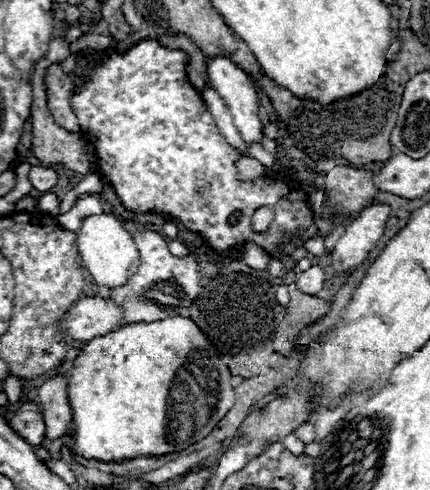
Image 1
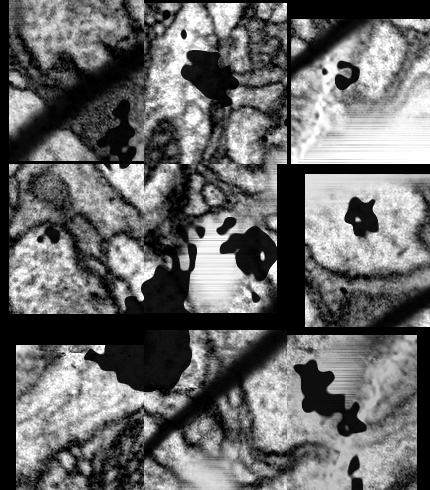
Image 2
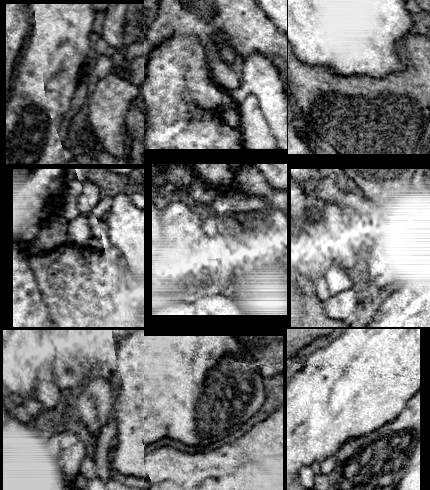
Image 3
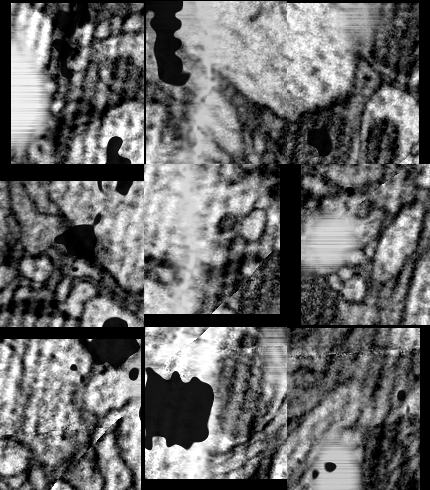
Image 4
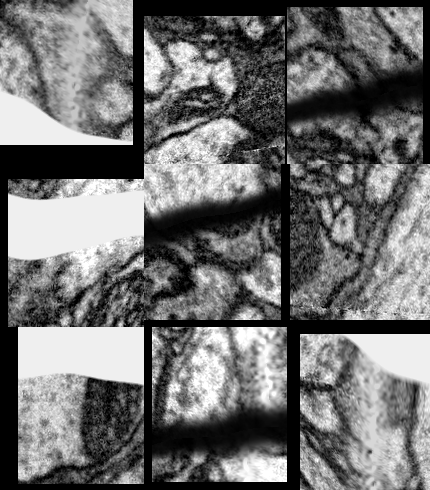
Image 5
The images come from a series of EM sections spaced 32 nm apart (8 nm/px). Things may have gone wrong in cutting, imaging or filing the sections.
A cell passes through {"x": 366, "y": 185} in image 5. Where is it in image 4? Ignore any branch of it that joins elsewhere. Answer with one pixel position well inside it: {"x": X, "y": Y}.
{"x": 399, "y": 241}

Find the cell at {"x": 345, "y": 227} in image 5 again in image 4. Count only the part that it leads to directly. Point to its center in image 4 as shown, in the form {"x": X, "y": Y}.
{"x": 355, "y": 290}

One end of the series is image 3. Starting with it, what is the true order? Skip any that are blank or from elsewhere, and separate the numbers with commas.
3, 2, 5, 1, 4

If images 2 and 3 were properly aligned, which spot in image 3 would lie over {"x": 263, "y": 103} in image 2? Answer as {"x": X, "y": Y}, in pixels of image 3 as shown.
{"x": 129, "y": 72}

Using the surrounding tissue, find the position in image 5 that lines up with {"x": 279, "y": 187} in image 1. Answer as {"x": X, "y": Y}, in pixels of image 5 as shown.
{"x": 156, "y": 255}

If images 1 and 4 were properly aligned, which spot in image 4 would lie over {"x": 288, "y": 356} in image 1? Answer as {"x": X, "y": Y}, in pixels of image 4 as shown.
{"x": 320, "y": 369}

